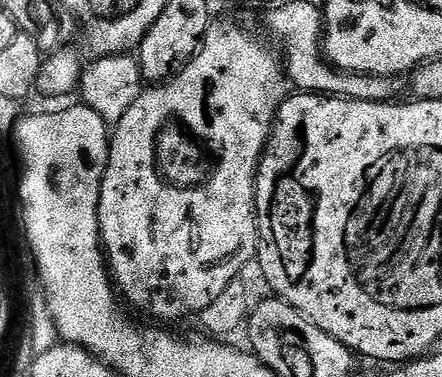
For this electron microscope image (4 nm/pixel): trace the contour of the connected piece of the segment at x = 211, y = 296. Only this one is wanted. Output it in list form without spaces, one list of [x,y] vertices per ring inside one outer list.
[[[226,19],[220,20],[219,23],[218,20],[211,22],[206,36],[202,39],[202,47],[191,63],[171,79],[147,86],[129,106],[124,117],[113,124],[110,160],[102,178],[98,206],[102,250],[108,260],[111,280],[121,298],[131,308],[139,307],[154,319],[186,319],[189,315],[198,317],[224,293],[224,289],[228,288],[231,282],[241,276],[243,265],[258,254],[258,213],[254,209],[254,182],[258,176],[258,163],[266,151],[266,142],[269,141],[270,130],[274,127],[276,113],[288,98],[288,80],[283,60],[275,52],[274,56],[265,47],[267,44],[259,39],[253,39],[244,28],[237,27]]]

